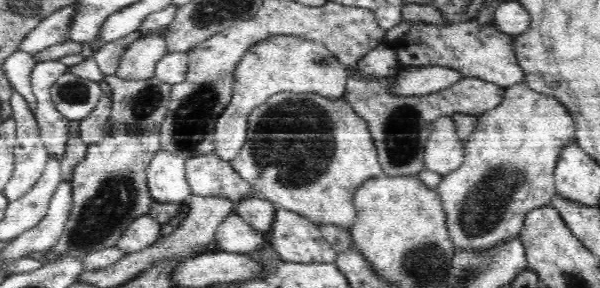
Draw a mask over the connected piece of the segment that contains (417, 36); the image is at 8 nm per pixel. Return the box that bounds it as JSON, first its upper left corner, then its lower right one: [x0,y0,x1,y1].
[389,20,524,88]

